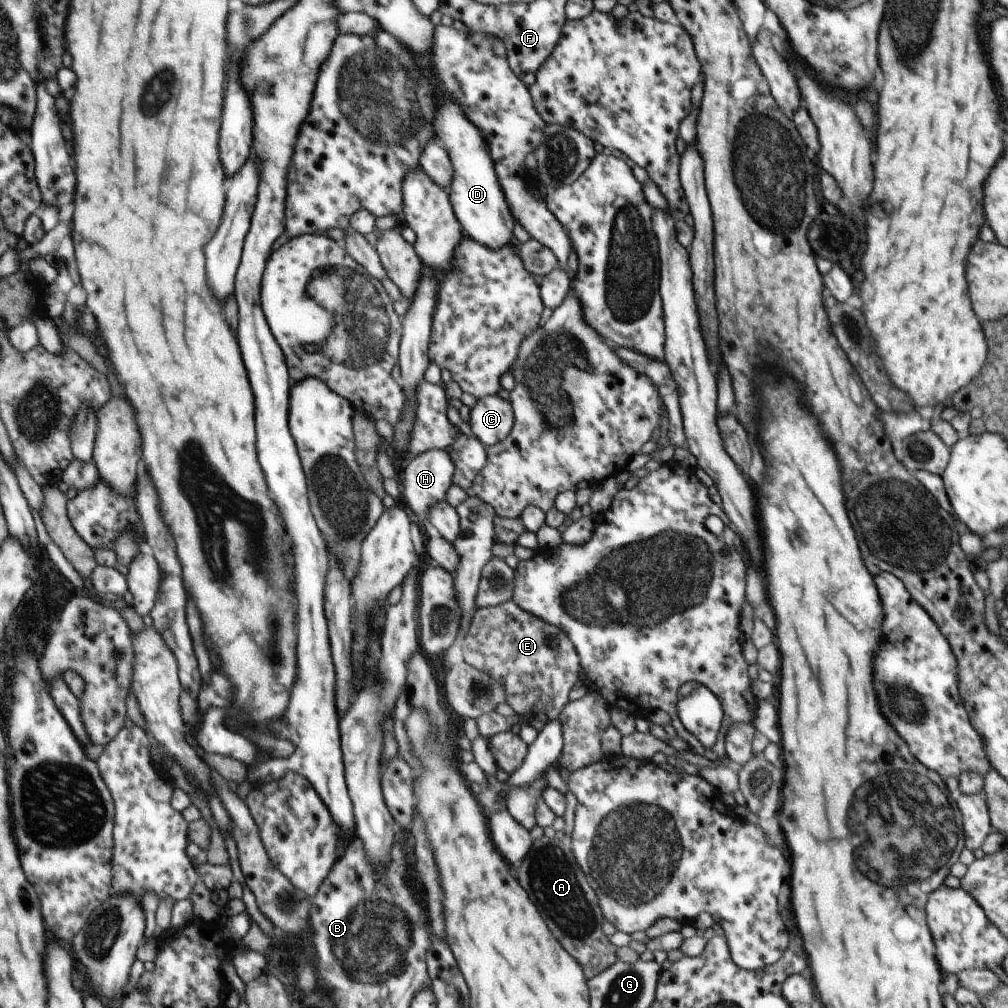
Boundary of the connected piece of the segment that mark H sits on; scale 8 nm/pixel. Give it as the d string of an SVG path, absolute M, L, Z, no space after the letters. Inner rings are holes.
M430 449L414 457L400 471L399 479L402 484L402 502L401 505L408 505L419 518L419 525L415 527L420 530L420 534L416 534L417 541L420 546L425 541L423 522L427 518L429 508L435 502L445 499L447 490L453 483L452 477L455 471L454 461L448 454L446 449Z

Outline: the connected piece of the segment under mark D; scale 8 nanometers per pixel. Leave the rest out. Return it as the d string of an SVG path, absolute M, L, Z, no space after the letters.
M449 95L440 98L434 128L436 138L447 150L454 167L453 181L447 192L463 232L468 238L474 239L487 249L498 250L505 247L512 238L515 218L506 202L502 187L499 186L489 146L481 131L461 110L461 106L449 98Z

